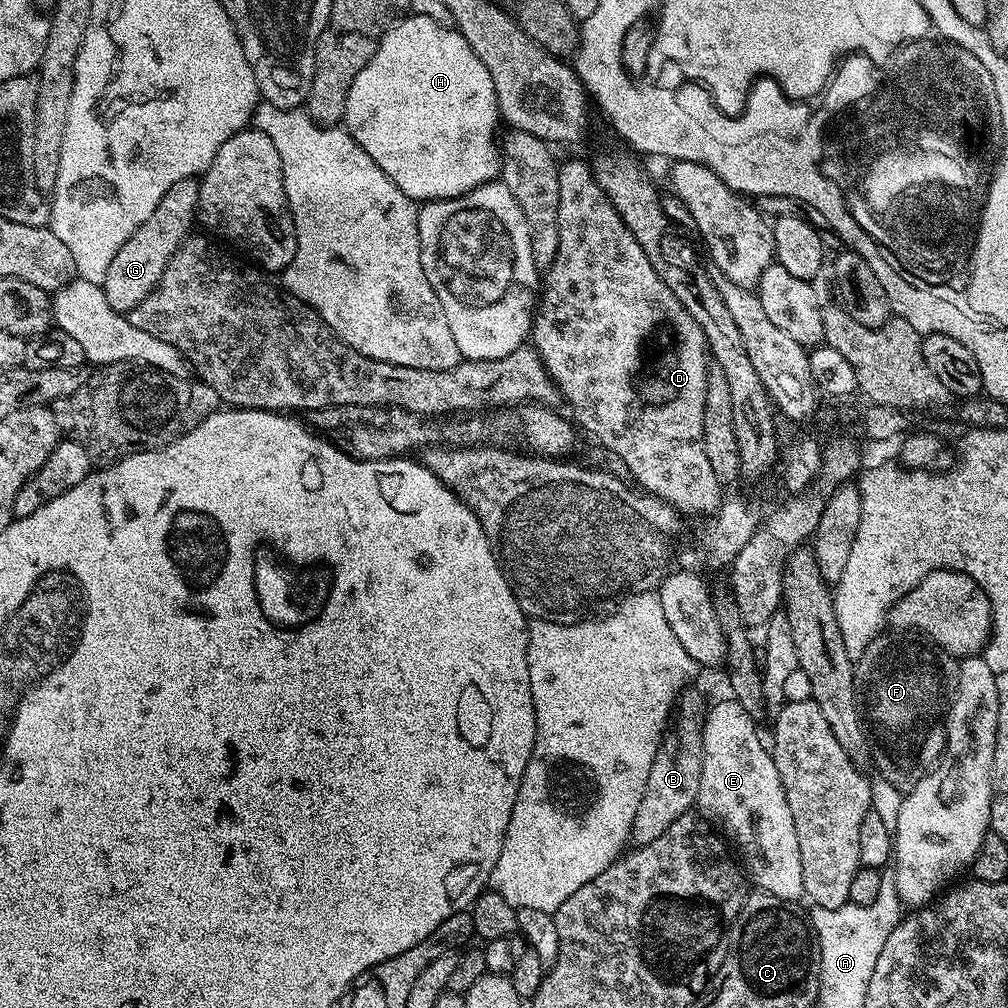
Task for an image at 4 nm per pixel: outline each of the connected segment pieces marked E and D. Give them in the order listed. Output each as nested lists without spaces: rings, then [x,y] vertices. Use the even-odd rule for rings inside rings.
[[[731,698],[720,700],[707,709],[701,788],[695,807],[709,821],[720,823],[736,839],[744,855],[743,867],[759,891],[769,892],[779,900],[796,902],[804,896],[798,834],[794,830],[794,818],[790,818],[790,806],[786,802],[782,778],[778,778],[776,762],[765,741],[764,744],[760,741],[756,728],[757,721]]]
[[[568,160],[560,164],[560,173],[558,174],[558,254],[554,254],[554,262],[547,268],[542,276],[542,287],[538,292],[538,307],[534,312],[534,323],[530,333],[531,343],[534,345],[536,352],[540,355],[540,361],[543,362],[544,368],[550,374],[550,378],[560,389],[563,403],[572,407],[570,413],[571,419],[575,421],[581,429],[585,428],[602,447],[608,452],[613,452],[622,463],[628,467],[628,472],[633,476],[631,479],[649,496],[656,496],[662,502],[666,502],[677,512],[685,517],[700,516],[696,518],[704,518],[709,514],[715,513],[722,503],[722,485],[718,482],[718,478],[714,478],[714,469],[710,466],[710,461],[706,458],[706,446],[704,445],[704,434],[702,432],[702,422],[704,421],[704,407],[706,406],[706,386],[708,385],[708,370],[710,367],[710,351],[708,349],[708,339],[706,334],[702,332],[702,326],[698,326],[698,322],[694,322],[694,318],[690,318],[690,314],[686,310],[686,306],[682,306],[682,302],[678,302],[678,298],[674,298],[674,294],[670,290],[670,286],[666,286],[666,282],[662,282],[662,278],[658,278],[658,270],[654,270],[654,266],[650,262],[650,258],[646,258],[646,250],[642,250],[642,246],[638,246],[638,238],[634,238],[634,234],[630,234],[630,230],[626,226],[626,222],[622,222],[622,218],[618,214],[618,210],[614,210],[614,206],[610,202],[610,198],[602,190],[602,186],[596,181],[596,173],[584,160]]]

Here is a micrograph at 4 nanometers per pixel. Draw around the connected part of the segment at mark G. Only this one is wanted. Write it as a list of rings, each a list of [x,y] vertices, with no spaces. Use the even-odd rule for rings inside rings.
[[[199,179],[174,182],[174,186],[170,186],[170,190],[162,194],[162,202],[154,206],[154,214],[150,214],[150,218],[146,218],[146,222],[142,222],[142,226],[138,226],[138,230],[134,230],[134,234],[130,234],[126,242],[122,242],[122,250],[114,254],[110,270],[106,270],[102,287],[106,294],[106,302],[110,302],[112,309],[131,314],[138,302],[142,302],[146,294],[154,291],[162,274],[166,274],[170,266],[170,258],[174,258],[178,246],[193,231],[192,223],[197,223],[199,210]]]

